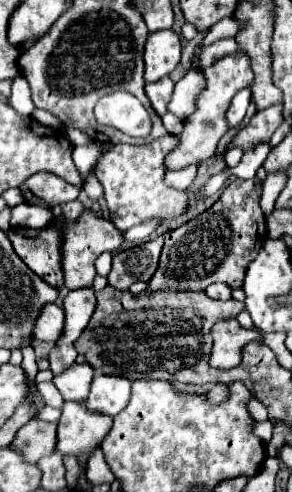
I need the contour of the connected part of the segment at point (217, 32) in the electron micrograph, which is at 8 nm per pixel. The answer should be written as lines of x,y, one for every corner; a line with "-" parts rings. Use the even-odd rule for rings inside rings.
225,17
225,19
221,19
219,23
215,23
211,29
209,29
209,33
203,37
203,41
195,47
195,55
193,55
193,59
191,59
191,69
199,69
199,55
201,55
201,51
205,49
205,47
209,47
211,43
215,43
217,39
223,39
223,37
235,37
235,33
237,33
237,21
233,19
233,17

